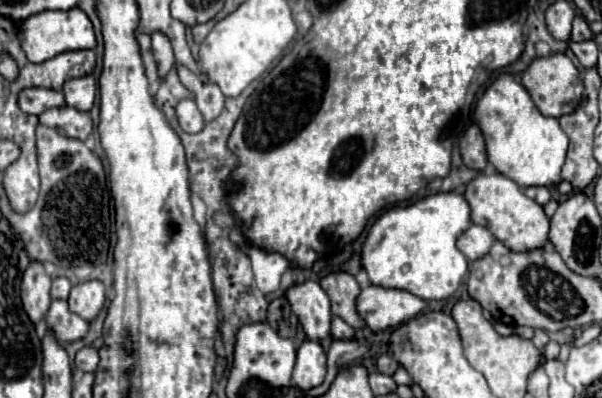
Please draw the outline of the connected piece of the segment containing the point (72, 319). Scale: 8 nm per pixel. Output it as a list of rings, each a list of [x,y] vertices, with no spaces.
[[[52,300],[48,314],[46,314],[46,322],[48,328],[54,328],[54,334],[58,338],[58,342],[74,342],[74,340],[82,340],[88,334],[90,324],[82,318],[78,318],[78,314],[70,312],[70,308],[66,306],[64,300]]]

